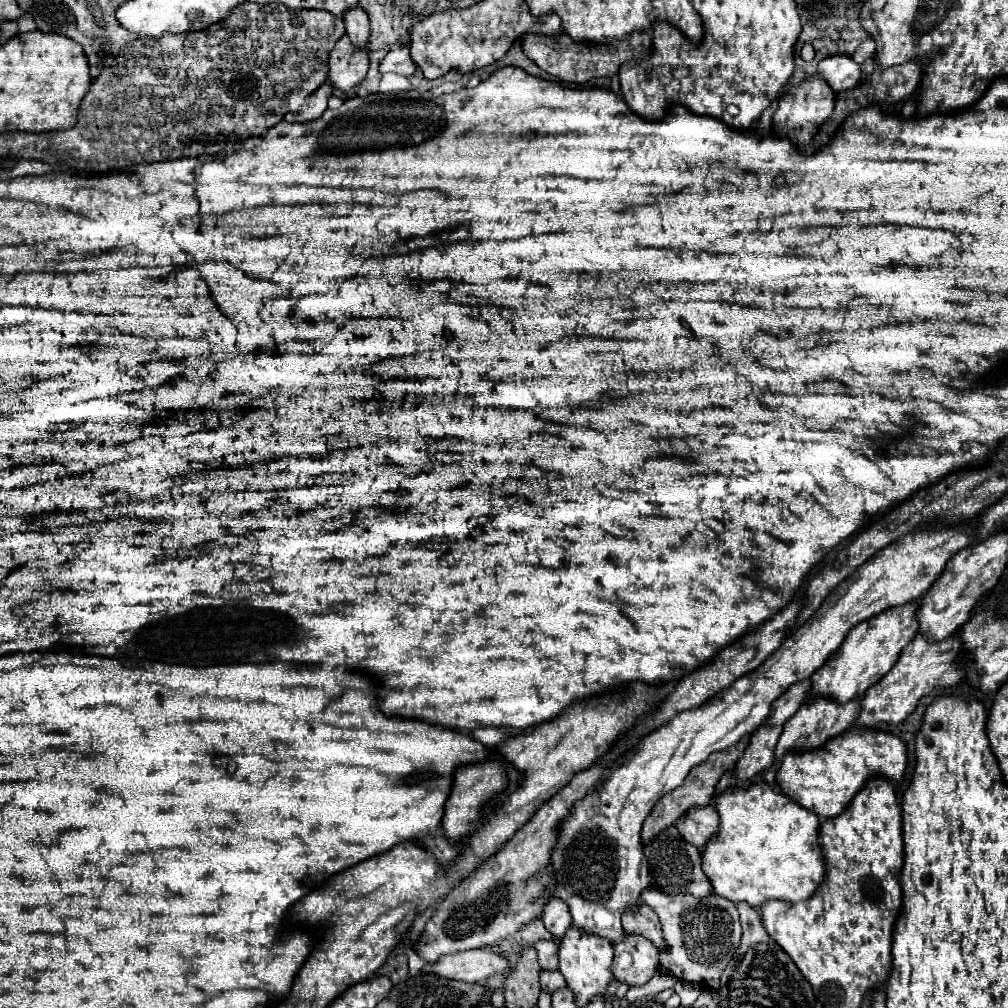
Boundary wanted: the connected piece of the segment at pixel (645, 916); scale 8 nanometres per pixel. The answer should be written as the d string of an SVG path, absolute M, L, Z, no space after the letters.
M640 905L640 911L636 911L636 915L626 915L624 917L624 929L632 935L646 937L660 951L668 951L668 945L664 943L664 933L662 933L660 919L648 905Z

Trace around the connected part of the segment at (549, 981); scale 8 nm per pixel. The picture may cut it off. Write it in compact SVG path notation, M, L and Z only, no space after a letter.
M542 971L540 973L540 983L542 983L542 989L546 991L546 993L554 993L556 989L560 989L560 987L566 987L566 981L564 981L564 977L558 973L558 971Z

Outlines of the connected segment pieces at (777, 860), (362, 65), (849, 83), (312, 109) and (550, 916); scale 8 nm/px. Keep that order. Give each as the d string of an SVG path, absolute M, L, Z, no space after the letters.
M754 783L748 789L730 789L714 799L714 807L720 815L720 829L702 849L702 869L708 875L714 893L740 903L746 901L752 907L762 907L770 899L780 899L788 903L806 901L814 895L826 875L826 863L822 847L818 841L820 821L818 817L788 799L788 795L766 783Z
M348 35L338 39L330 51L330 83L340 91L350 91L356 87L368 73L368 49L358 49L352 45Z
M842 53L830 55L824 61L820 61L818 71L828 79L828 83L832 83L832 89L836 93L856 87L856 83L862 77L862 65L858 65L850 55Z
M324 83L322 87L318 87L318 89L304 101L304 105L302 105L296 113L288 113L286 121L306 123L306 121L318 119L318 117L324 113L330 95L332 95L332 85L330 85L330 83Z
M558 897L550 899L548 907L544 907L542 923L552 935L562 939L566 935L566 931L572 927L572 915L568 911L568 905Z

